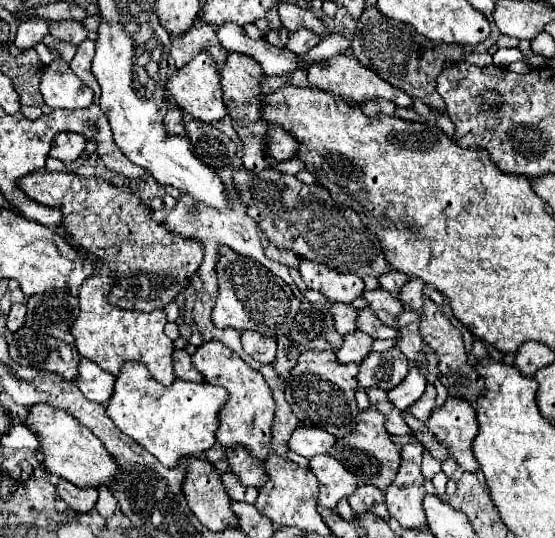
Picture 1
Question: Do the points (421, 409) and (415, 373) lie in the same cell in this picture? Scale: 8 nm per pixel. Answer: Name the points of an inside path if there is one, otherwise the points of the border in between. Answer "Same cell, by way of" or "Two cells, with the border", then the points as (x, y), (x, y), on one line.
Two cells, with the border (407, 411), (407, 409), (414, 402), (416, 402), (416, 400), (419, 400), (424, 395), (424, 392), (426, 391), (426, 386), (428, 384)

